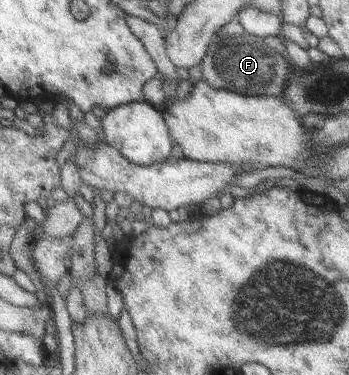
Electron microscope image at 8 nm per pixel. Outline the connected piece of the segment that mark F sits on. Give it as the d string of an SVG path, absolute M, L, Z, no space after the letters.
M243 31L240 36L210 41L200 61L200 81L222 91L235 92L240 96L277 96L282 92L284 81L290 76L288 63L274 49L266 46L264 39Z

